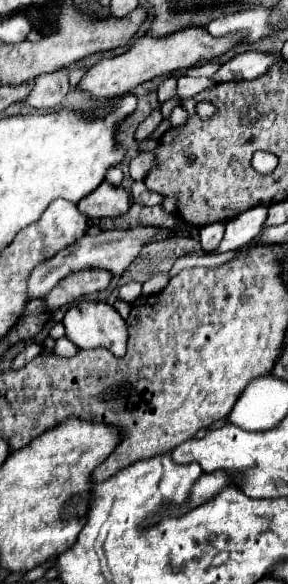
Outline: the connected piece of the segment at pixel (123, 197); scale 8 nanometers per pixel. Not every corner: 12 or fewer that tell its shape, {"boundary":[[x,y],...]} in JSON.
{"boundary":[[104,181],[78,205],[88,219],[118,217],[132,203]]}

